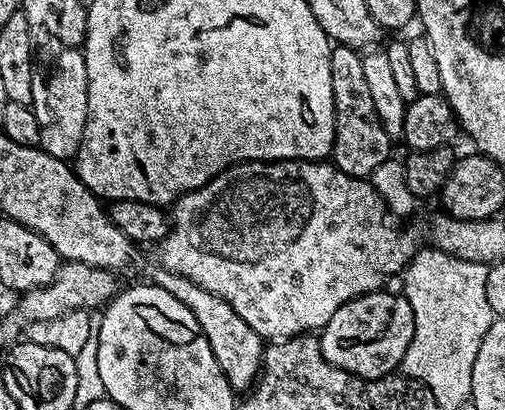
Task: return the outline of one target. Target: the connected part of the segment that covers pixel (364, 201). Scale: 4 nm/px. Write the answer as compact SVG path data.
M292 158L282 162L237 162L203 184L203 188L195 188L172 203L171 225L167 236L159 243L160 265L172 274L189 278L199 284L199 288L207 288L207 292L227 300L227 304L235 308L235 312L239 312L239 316L243 316L243 320L247 320L247 324L251 324L251 328L263 340L296 338L298 334L324 330L331 316L335 316L343 304L361 294L372 294L373 291L382 289L390 277L402 273L408 267L409 259L413 257L419 243L413 239L411 231L400 230L393 221L394 215L385 205L381 193L373 187L372 181L347 176L347 172L328 161L308 162Z

